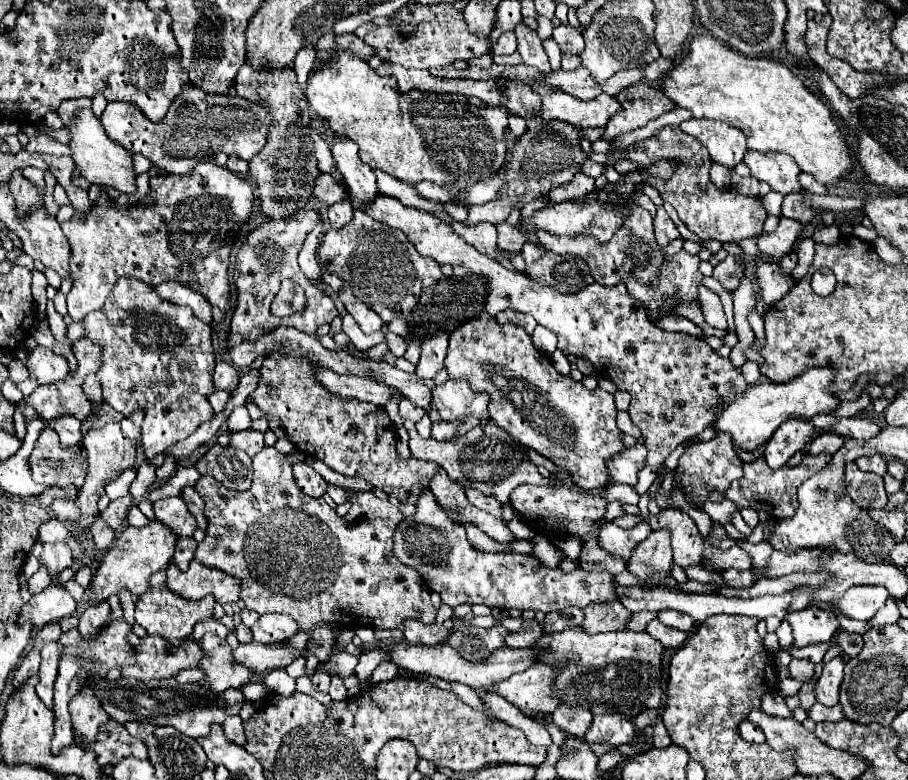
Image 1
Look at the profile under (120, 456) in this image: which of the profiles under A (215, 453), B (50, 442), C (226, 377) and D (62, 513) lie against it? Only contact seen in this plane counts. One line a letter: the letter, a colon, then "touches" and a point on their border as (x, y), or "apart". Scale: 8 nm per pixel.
A: apart
B: touches (87, 463)
C: apart
D: touches (77, 513)

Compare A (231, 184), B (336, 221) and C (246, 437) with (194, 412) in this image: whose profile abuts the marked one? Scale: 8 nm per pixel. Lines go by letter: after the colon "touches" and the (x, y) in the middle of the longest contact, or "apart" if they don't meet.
A: touches (112, 289)
B: apart
C: apart

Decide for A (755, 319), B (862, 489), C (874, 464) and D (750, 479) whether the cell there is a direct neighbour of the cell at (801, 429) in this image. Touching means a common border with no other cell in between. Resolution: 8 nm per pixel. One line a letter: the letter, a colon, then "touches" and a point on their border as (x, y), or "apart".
A: apart
B: apart
C: apart
D: touches (770, 466)

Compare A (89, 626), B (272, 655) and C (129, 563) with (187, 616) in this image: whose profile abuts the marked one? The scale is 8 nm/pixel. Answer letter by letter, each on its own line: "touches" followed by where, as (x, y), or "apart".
A: apart
B: apart
C: touches (148, 583)

